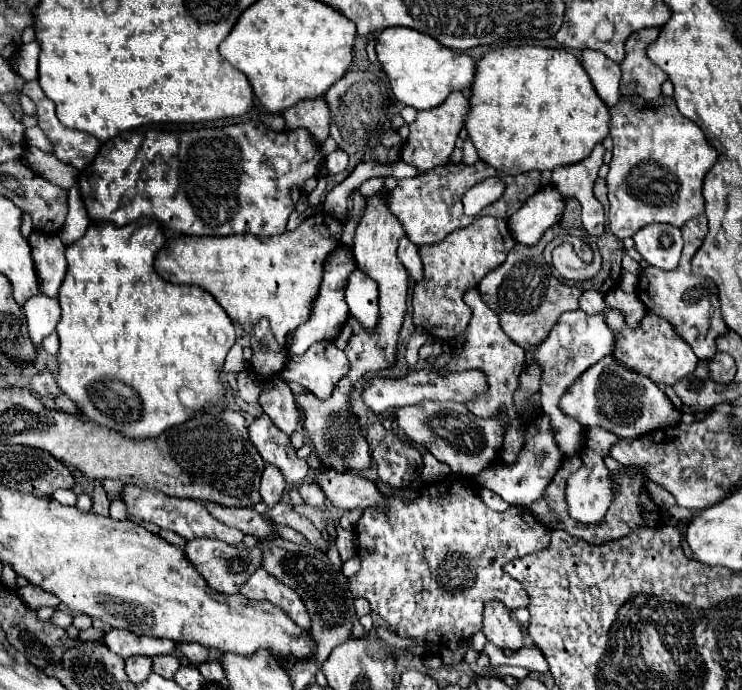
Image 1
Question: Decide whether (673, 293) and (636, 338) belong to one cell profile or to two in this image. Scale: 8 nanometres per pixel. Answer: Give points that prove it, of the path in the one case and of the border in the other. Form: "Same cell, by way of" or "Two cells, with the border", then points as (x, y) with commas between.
Two cells, with the border (646, 310), (656, 313), (659, 317), (669, 321), (675, 328), (675, 331), (693, 348), (695, 355), (700, 360)

